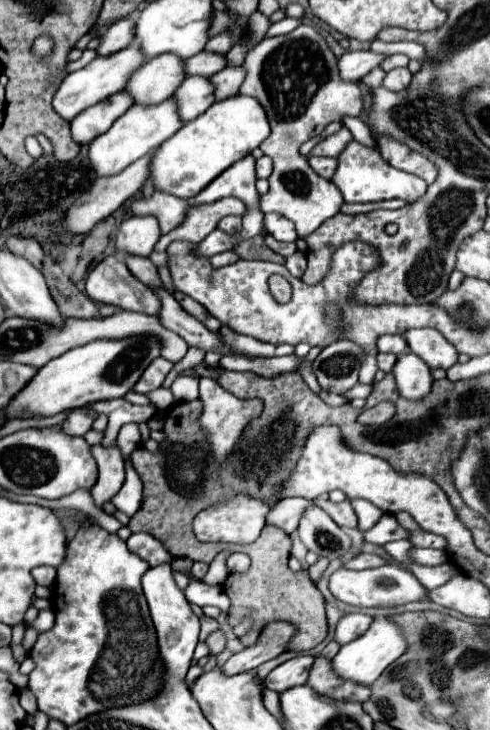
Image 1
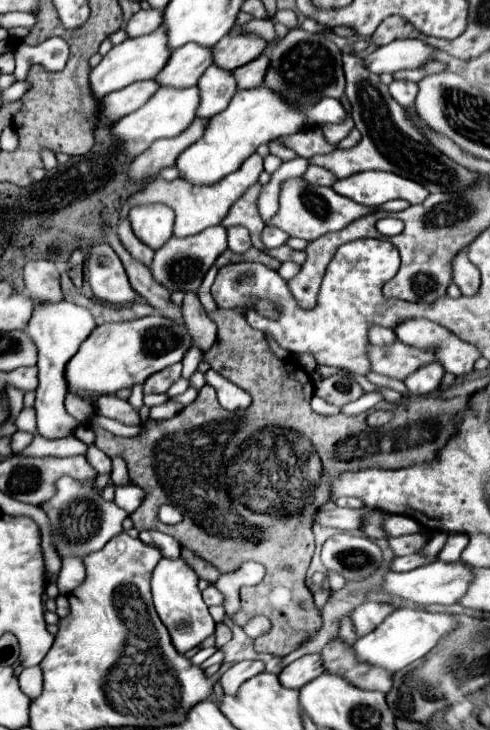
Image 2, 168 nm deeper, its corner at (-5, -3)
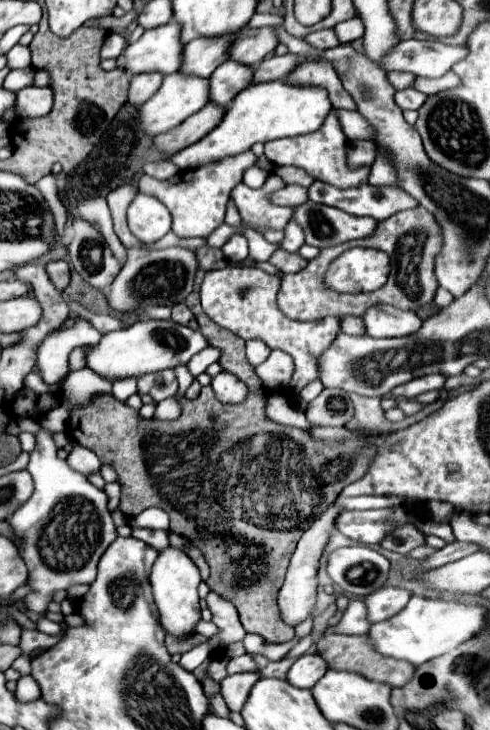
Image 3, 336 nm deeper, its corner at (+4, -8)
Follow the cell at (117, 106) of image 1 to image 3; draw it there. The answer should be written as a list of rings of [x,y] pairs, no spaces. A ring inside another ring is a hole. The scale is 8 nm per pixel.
[[[142,73],[138,77],[132,77],[126,103],[140,107],[142,103],[146,103],[158,91],[158,85],[162,85],[160,73]]]

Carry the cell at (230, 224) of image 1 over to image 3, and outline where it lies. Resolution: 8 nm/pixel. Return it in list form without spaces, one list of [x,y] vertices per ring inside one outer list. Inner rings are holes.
[[[234,233],[222,247],[222,253],[226,255],[228,261],[242,261],[248,257],[248,243],[240,233]]]

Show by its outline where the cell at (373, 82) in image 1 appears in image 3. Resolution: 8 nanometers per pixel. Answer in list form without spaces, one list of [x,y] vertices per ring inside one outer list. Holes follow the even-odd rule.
[[[390,73],[388,81],[390,81],[390,85],[394,85],[394,89],[406,89],[414,81],[414,77],[410,77],[406,73]]]

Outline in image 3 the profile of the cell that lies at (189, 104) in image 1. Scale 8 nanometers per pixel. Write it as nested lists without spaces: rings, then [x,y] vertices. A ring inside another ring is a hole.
[[[224,61],[210,75],[210,103],[226,107],[238,91],[250,85],[252,69],[238,65],[236,61]]]

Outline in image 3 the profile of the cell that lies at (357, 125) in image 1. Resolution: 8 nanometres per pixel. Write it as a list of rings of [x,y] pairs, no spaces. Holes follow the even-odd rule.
[[[284,81],[274,83],[254,83],[242,89],[232,103],[226,107],[222,121],[198,143],[182,149],[170,161],[180,169],[196,169],[202,165],[216,163],[226,157],[234,157],[238,153],[248,151],[254,143],[266,143],[274,137],[296,137],[296,133],[310,133],[316,131],[326,115],[330,113],[332,105],[328,93],[318,87],[292,87]]]

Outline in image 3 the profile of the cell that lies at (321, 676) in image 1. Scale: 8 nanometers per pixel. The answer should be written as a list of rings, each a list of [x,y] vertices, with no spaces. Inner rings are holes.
[[[324,635],[318,641],[318,655],[328,663],[330,669],[358,673],[368,681],[386,683],[390,687],[402,687],[414,673],[414,665],[410,665],[406,661],[378,657],[378,653],[374,653],[374,649],[370,649],[370,643],[366,643],[366,635]]]

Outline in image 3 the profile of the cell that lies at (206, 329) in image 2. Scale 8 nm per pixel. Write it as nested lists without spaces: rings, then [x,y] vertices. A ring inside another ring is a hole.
[[[178,303],[178,305],[172,307],[172,319],[176,323],[182,323],[182,325],[190,327],[190,329],[198,329],[198,323],[196,323],[194,315],[190,313],[190,309],[186,307],[186,303]]]

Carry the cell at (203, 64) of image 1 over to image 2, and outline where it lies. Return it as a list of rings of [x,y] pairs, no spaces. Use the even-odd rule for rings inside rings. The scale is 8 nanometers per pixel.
[[[233,32],[213,46],[213,58],[215,58],[215,64],[219,64],[221,68],[235,70],[247,64],[249,60],[255,60],[257,56],[261,56],[267,46],[269,42],[265,42],[261,36]]]

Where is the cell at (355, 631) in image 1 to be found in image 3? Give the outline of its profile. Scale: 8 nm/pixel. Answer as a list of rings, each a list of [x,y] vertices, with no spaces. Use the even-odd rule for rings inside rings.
[[[382,587],[364,597],[368,621],[378,623],[390,619],[403,609],[411,598],[410,592],[396,587]]]

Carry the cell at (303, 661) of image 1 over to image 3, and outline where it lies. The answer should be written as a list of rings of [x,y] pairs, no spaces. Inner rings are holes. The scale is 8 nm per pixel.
[[[302,655],[290,667],[286,681],[298,689],[310,689],[326,671],[328,665],[320,655]]]

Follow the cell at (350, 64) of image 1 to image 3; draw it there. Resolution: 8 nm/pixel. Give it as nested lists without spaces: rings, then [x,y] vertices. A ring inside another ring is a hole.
[[[400,41],[384,53],[384,57],[376,63],[382,71],[398,71],[398,73],[412,73],[416,77],[440,77],[450,67],[464,59],[468,47],[452,47],[440,41]]]

